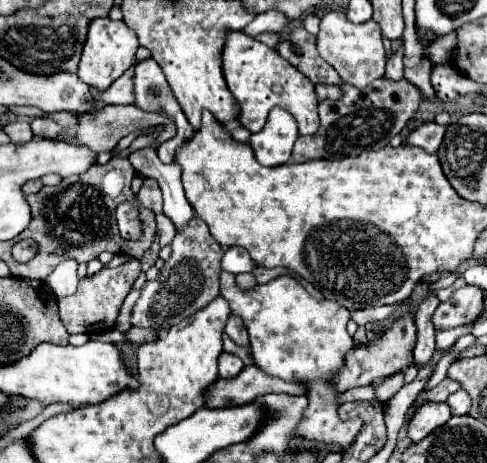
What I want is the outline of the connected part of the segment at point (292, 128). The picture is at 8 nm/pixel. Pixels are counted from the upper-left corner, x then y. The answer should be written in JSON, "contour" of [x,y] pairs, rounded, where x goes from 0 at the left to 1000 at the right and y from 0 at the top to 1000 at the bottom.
{"contour":[[[561,235],[540,283],[515,292],[515,317],[536,356],[581,356],[598,339],[610,287],[610,266],[581,235]]]}

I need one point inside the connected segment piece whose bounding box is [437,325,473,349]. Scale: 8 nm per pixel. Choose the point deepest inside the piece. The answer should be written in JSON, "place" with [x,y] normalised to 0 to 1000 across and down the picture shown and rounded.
{"place":[914,728]}

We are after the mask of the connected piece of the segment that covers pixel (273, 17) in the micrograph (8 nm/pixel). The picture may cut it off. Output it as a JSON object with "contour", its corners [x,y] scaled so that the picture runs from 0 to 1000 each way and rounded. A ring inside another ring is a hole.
{"contour":[[[561,19],[561,24],[540,24],[540,28],[532,28],[499,67],[503,67],[507,76],[515,76],[515,80],[528,80],[528,76],[536,76],[536,71],[544,71],[544,67],[577,71],[577,67],[581,67],[585,58],[593,58],[593,54],[598,54],[598,41],[593,41],[585,28]]]}

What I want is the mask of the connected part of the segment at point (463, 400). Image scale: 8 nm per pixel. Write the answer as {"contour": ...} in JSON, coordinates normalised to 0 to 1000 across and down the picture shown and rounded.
{"contour":[[[943,840],[943,844],[922,853],[918,875],[926,879],[930,896],[959,896],[963,883],[967,883],[967,862],[963,862],[963,853],[951,840]]]}

